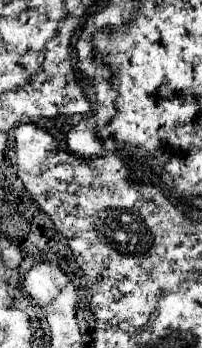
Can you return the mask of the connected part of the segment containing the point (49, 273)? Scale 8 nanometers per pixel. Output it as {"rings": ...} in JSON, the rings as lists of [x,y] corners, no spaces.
{"rings":[[[38,262],[32,266],[24,280],[26,292],[34,298],[34,302],[48,310],[56,294],[68,284],[68,276],[52,262]]]}

